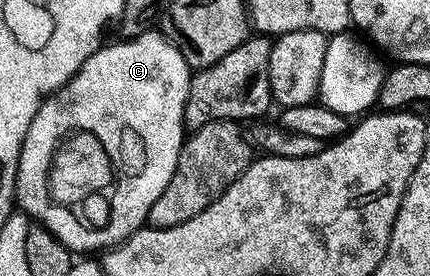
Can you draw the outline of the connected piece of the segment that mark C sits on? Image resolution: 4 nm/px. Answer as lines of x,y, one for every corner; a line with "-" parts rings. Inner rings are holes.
149,32
140,34
136,38
119,41
113,46
105,45
98,56
87,58
80,71
61,90
56,91
55,94
49,94
44,99
40,111
32,118
20,149
16,173
16,202
19,209
27,214
33,223
45,226
54,236
58,236
58,240
62,240
65,248
73,252
79,252
79,250
103,252
120,242
125,242
135,230
141,229
147,223
148,212
154,200
162,196
163,189
174,174
186,137
184,114
190,67
186,64
182,52
178,52
178,48
174,48
174,44
160,32
-
76,126
85,126
85,129
94,130
100,136
106,136
106,146
114,156
115,167
124,170
128,180
134,180
134,196
120,196
114,218
108,224
108,228
102,232
82,232
70,216
66,216
62,210
54,210
46,198
44,182
46,182
50,150
56,142
56,136
58,136
58,142
62,144
67,140
65,132
75,129

